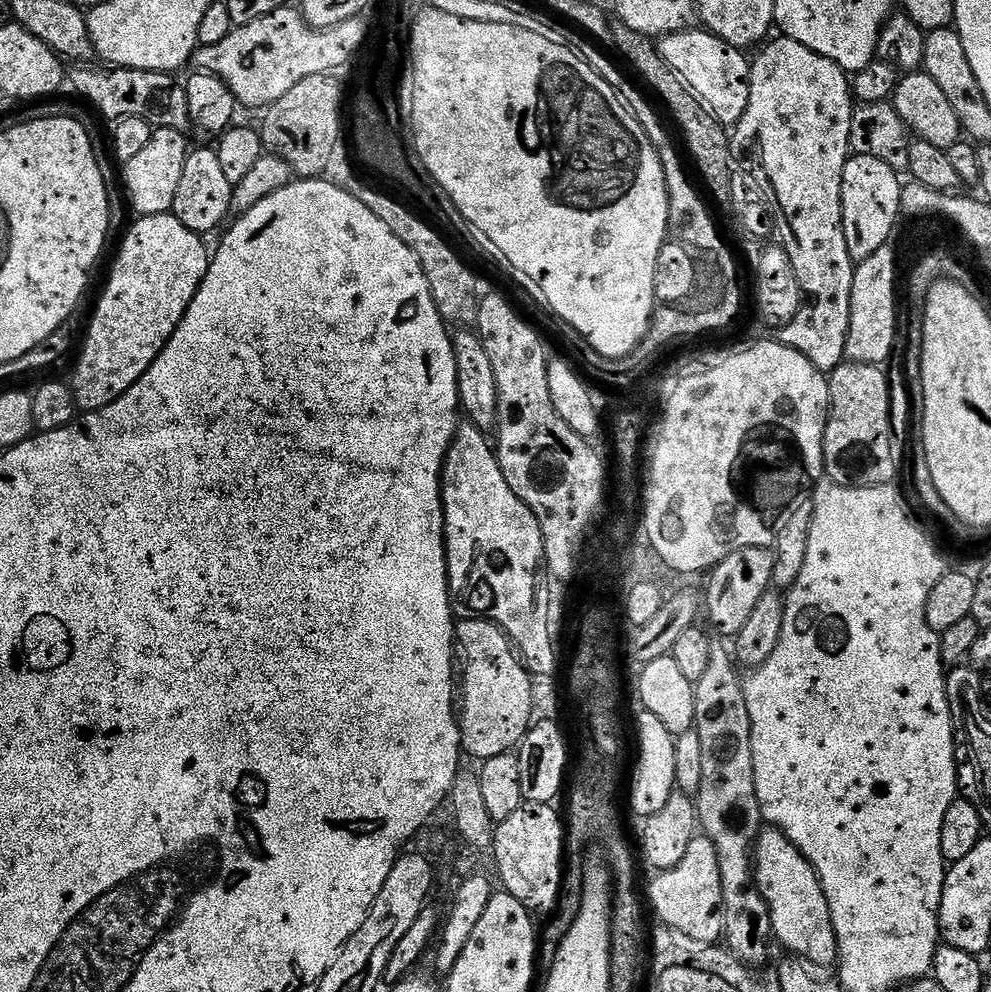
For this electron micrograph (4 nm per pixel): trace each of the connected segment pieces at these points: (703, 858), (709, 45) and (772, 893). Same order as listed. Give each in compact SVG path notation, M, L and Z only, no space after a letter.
M696 838L692 840L680 864L674 869L649 873L646 896L656 922L671 925L692 938L715 945L722 938L721 925L716 917L723 900L721 870L713 849L708 846L702 848L700 842Z
M698 28L692 36L688 30L665 35L659 41L665 53L673 61L673 72L696 99L715 116L721 124L739 121L750 98L750 60L743 51L718 38L708 29Z
M765 827L754 844L754 883L772 912L775 939L784 943L786 951L801 956L808 966L817 964L820 968L828 968L837 963L835 928L831 924L831 912L820 877L814 865L779 827Z

